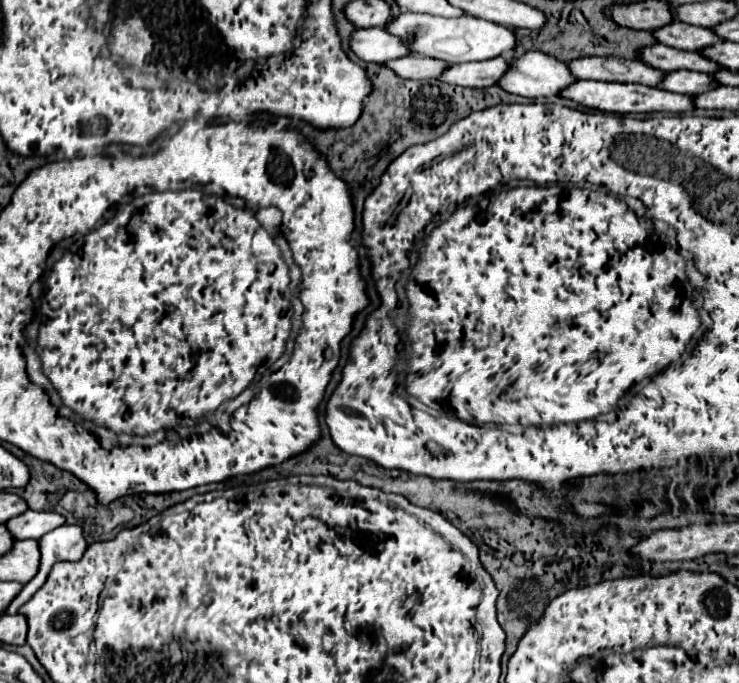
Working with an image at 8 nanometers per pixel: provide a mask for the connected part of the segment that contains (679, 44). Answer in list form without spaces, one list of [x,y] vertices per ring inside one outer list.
[[[672,22],[660,30],[654,30],[654,36],[660,44],[680,48],[680,50],[704,50],[716,42],[722,42],[710,28],[696,28],[692,24]]]

